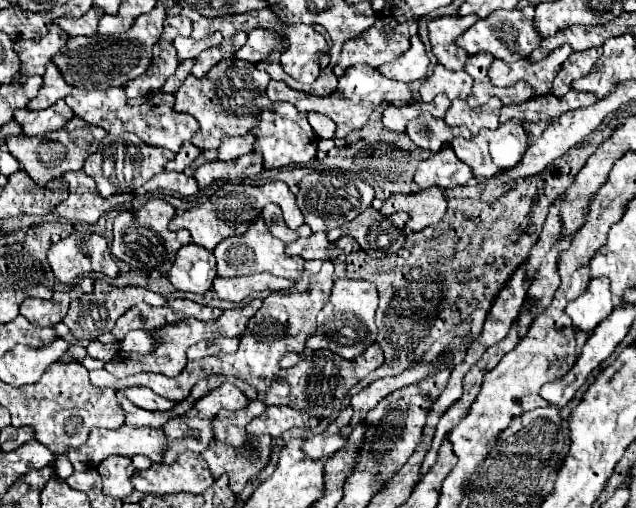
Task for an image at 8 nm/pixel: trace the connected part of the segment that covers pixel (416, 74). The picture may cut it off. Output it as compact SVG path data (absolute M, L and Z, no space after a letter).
M418 35L412 37L412 47L400 55L400 59L396 59L394 63L386 63L382 67L378 67L380 75L388 77L388 79L396 79L396 81L418 81L426 77L428 71L428 55L424 49L424 43L420 41Z

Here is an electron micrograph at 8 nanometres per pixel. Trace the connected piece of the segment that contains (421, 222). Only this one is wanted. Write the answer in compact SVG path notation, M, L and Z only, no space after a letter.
M430 187L426 191L410 193L410 195L392 195L388 201L384 201L382 213L392 215L396 211L406 211L410 215L408 225L412 231L420 231L428 225L436 225L446 215L446 199L444 191L440 187Z

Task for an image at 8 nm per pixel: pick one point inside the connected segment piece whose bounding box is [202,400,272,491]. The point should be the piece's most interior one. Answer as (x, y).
(234, 453)

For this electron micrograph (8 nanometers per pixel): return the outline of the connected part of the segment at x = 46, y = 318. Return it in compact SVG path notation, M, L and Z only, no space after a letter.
M54 293L54 297L50 301L44 299L26 299L20 305L20 315L26 317L32 325L40 325L40 327L50 327L62 321L62 317L66 315L70 301L76 297L76 293Z

